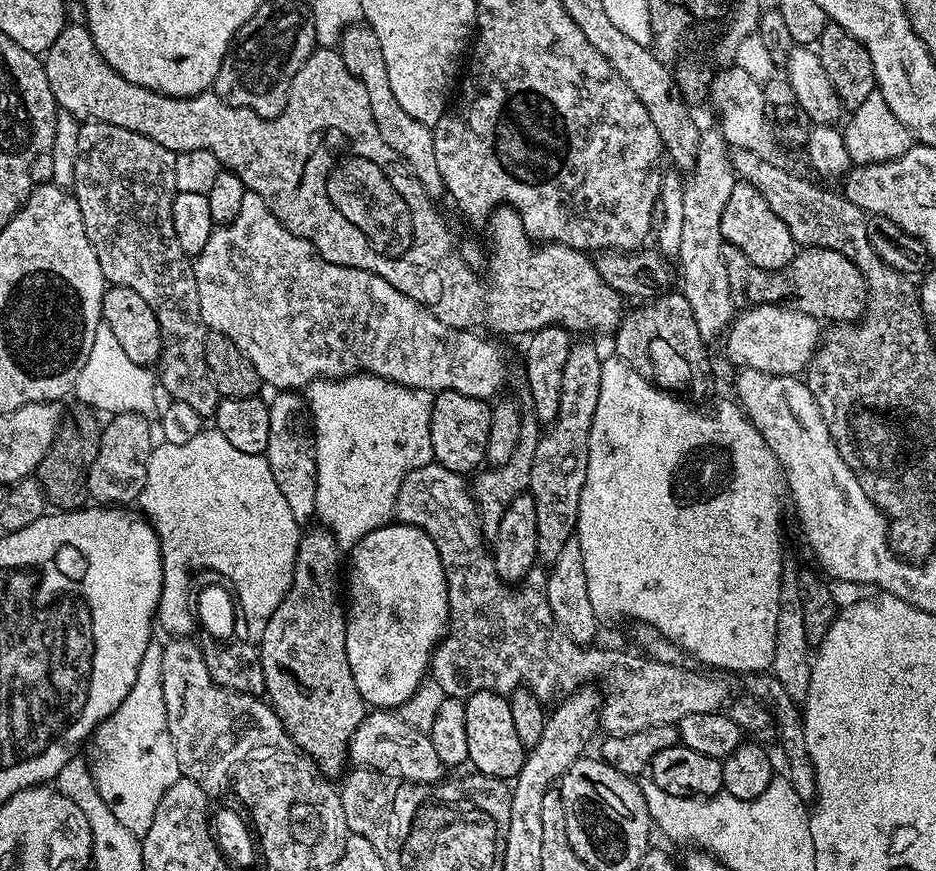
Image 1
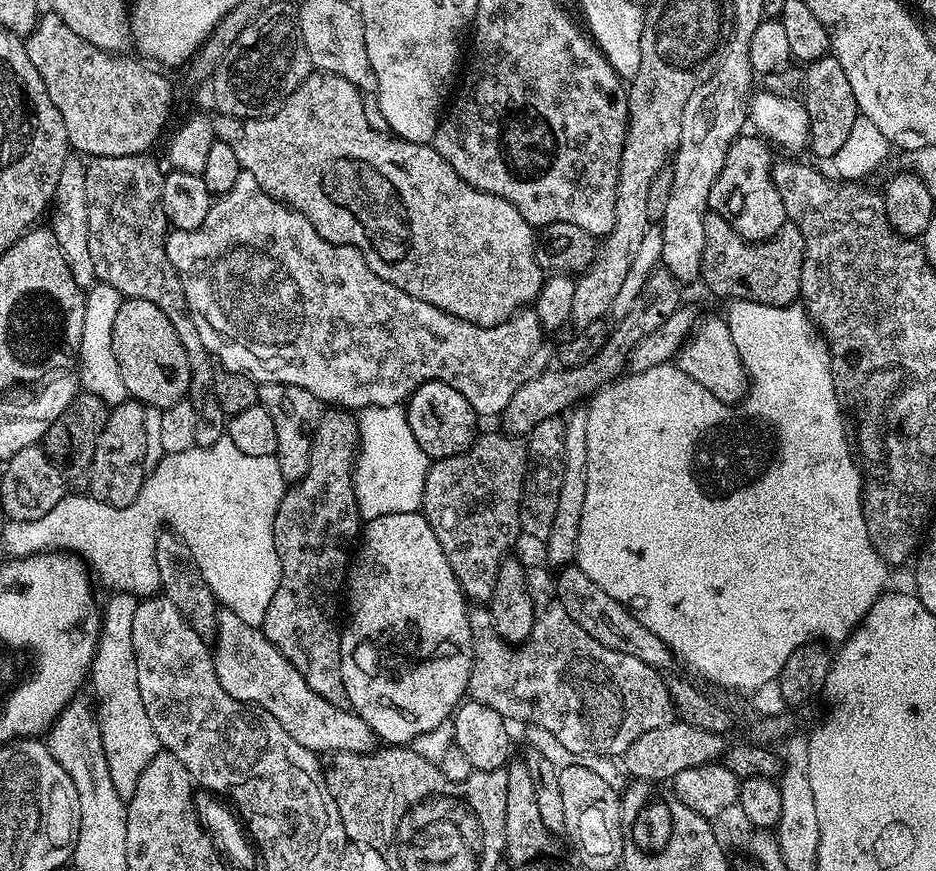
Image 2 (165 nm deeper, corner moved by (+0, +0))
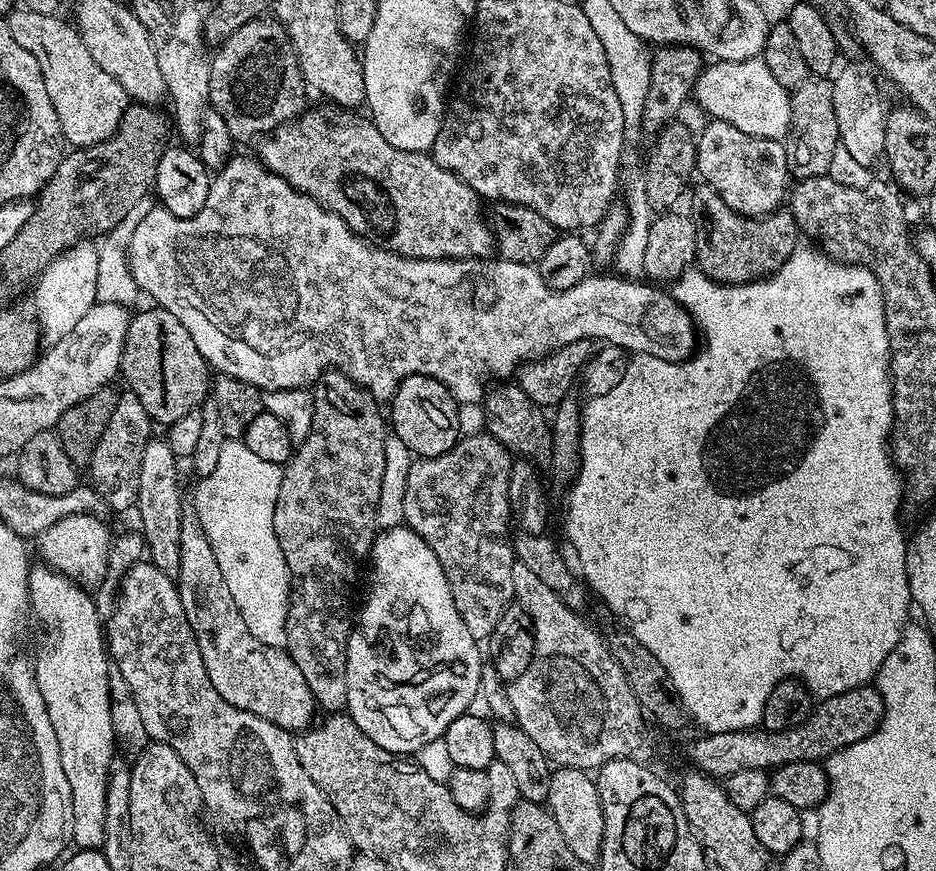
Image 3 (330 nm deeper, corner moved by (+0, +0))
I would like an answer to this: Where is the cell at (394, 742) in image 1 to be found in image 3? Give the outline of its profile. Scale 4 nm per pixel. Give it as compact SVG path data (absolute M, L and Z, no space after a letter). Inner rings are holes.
M192 506L185 507L182 514L180 549L182 558L174 579L180 590L182 610L186 610L186 618L198 638L198 650L202 650L202 662L206 662L206 674L210 674L214 690L218 690L230 706L258 714L258 718L266 718L266 722L274 726L285 730L307 729L318 709L310 686L306 686L306 678L302 678L302 670L294 666L287 651L258 642L258 638L246 630L246 622L242 622L242 614L238 614L238 606L234 606L234 594L230 594L230 586L226 586L226 578L222 578L218 558L214 558L214 550Z

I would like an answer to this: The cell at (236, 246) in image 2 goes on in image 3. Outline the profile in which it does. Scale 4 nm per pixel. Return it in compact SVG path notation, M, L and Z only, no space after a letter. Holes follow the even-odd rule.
M240 154L233 155L232 159L228 161L225 168L219 169L211 177L212 185L208 191L206 198L206 206L202 206L202 210L198 210L198 214L194 214L194 218L178 218L174 214L170 214L162 206L155 206L147 213L146 211L141 215L138 226L134 230L132 237L126 241L126 249L128 251L128 270L134 282L140 288L141 293L145 297L149 296L151 303L157 308L164 308L170 314L174 314L174 318L178 318L178 322L182 322L182 326L186 326L186 330L190 330L190 338L194 338L194 346L198 346L198 350L202 354L202 358L208 363L209 369L215 370L217 373L233 376L242 382L250 382L255 388L273 392L279 388L308 388L315 385L319 380L320 375L329 370L335 370L346 374L353 380L359 388L364 388L377 402L391 401L392 395L398 390L398 386L411 376L429 376L438 382L442 382L450 390L450 394L456 399L457 404L467 406L467 404L479 405L486 395L486 387L484 383L487 380L496 380L492 382L504 382L509 378L517 375L518 369L534 360L541 360L543 356L548 356L552 352L557 352L562 346L566 346L570 342L578 342L579 340L590 340L593 342L603 342L604 344L613 344L619 348L623 348L629 354L638 356L653 356L654 358L662 358L669 360L675 364L680 363L681 360L687 360L689 356L693 355L698 348L698 325L692 318L692 313L688 311L684 305L677 302L667 291L659 292L659 287L653 286L651 283L643 282L639 284L636 278L625 278L620 274L611 274L612 276L596 276L596 274L588 275L585 280L578 282L578 286L570 286L570 290L559 292L550 286L546 286L546 282L542 282L542 274L539 267L531 264L519 264L518 262L510 262L503 258L473 258L471 260L410 260L407 256L400 256L396 252L388 252L385 248L377 248L376 245L368 243L362 239L357 232L352 232L350 226L346 226L346 222L342 222L342 218L338 218L338 214L334 214L330 210L326 210L318 202L314 202L306 194L302 194L294 186L290 186L290 182L286 182L282 178L278 178L278 174L269 172L259 159L248 156L240 156Z

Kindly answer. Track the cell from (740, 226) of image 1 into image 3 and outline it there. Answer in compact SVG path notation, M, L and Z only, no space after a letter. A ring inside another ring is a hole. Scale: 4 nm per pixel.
M709 119L707 123L696 142L699 179L718 190L722 202L740 216L769 216L777 211L790 192L787 147L779 140L746 134L728 120Z

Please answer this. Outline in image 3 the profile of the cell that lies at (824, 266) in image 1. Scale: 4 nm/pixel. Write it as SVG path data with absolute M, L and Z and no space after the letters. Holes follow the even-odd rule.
M700 182L691 189L692 208L690 215L696 227L696 262L695 267L705 272L711 280L720 284L749 284L755 280L766 280L782 267L790 258L790 254L801 243L802 229L793 218L791 211L777 210L769 216L740 216L726 202L722 202L718 190Z

